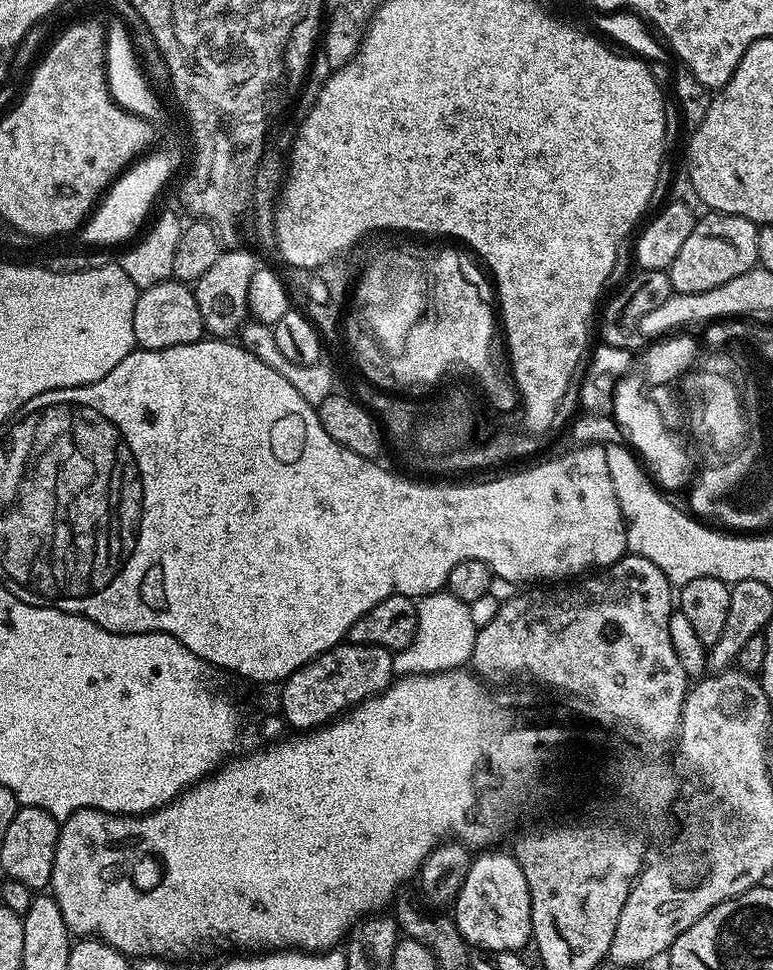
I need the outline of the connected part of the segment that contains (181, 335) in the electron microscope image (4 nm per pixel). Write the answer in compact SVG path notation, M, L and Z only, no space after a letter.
M169 278L158 286L143 289L137 295L134 306L134 338L141 349L160 352L163 348L195 344L204 335L204 323L198 310L196 293L187 283Z

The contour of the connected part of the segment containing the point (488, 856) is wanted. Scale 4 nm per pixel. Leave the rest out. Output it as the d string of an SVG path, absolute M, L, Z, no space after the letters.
M496 850L485 851L473 859L454 905L454 919L462 938L473 949L520 952L523 944L532 940L532 907L526 874L522 874L515 855L492 851Z

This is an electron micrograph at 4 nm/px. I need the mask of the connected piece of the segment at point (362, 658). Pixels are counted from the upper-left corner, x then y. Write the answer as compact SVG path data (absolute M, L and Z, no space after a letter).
M341 642L321 656L316 656L306 666L294 670L283 681L280 692L279 711L289 725L296 730L311 730L321 727L347 713L358 704L363 704L369 696L383 692L393 683L393 653L382 646L350 644Z

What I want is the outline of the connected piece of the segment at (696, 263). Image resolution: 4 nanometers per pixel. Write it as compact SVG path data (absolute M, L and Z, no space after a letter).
M709 211L704 215L708 216L701 215L697 219L694 230L690 230L690 238L686 238L682 250L678 250L678 258L674 258L674 262L666 269L673 293L702 294L757 267L757 225L741 216L728 216L725 212Z

